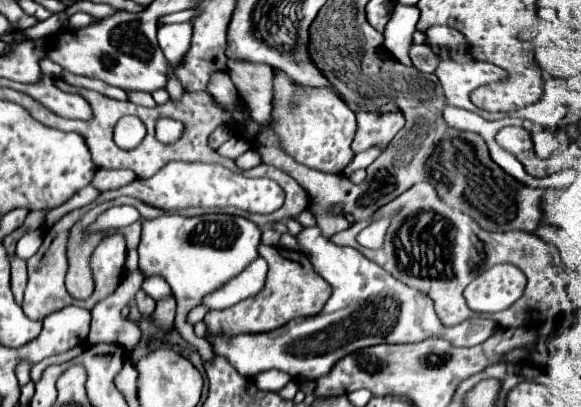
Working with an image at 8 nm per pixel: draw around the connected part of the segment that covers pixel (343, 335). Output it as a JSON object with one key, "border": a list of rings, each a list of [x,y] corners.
{"border":[[[317,226],[303,227],[296,238],[314,270],[332,286],[332,296],[320,314],[296,318],[272,332],[238,334],[232,338],[226,334],[208,334],[204,322],[194,324],[196,336],[210,342],[214,354],[226,358],[238,374],[252,378],[266,370],[280,370],[290,374],[294,380],[314,380],[326,374],[326,370],[334,366],[336,358],[364,346],[382,342],[406,344],[428,338],[446,338],[452,346],[476,346],[490,338],[496,330],[496,322],[488,318],[470,318],[454,328],[444,328],[434,312],[434,304],[424,292],[398,282],[378,264],[364,258],[358,250],[330,244]]]}

